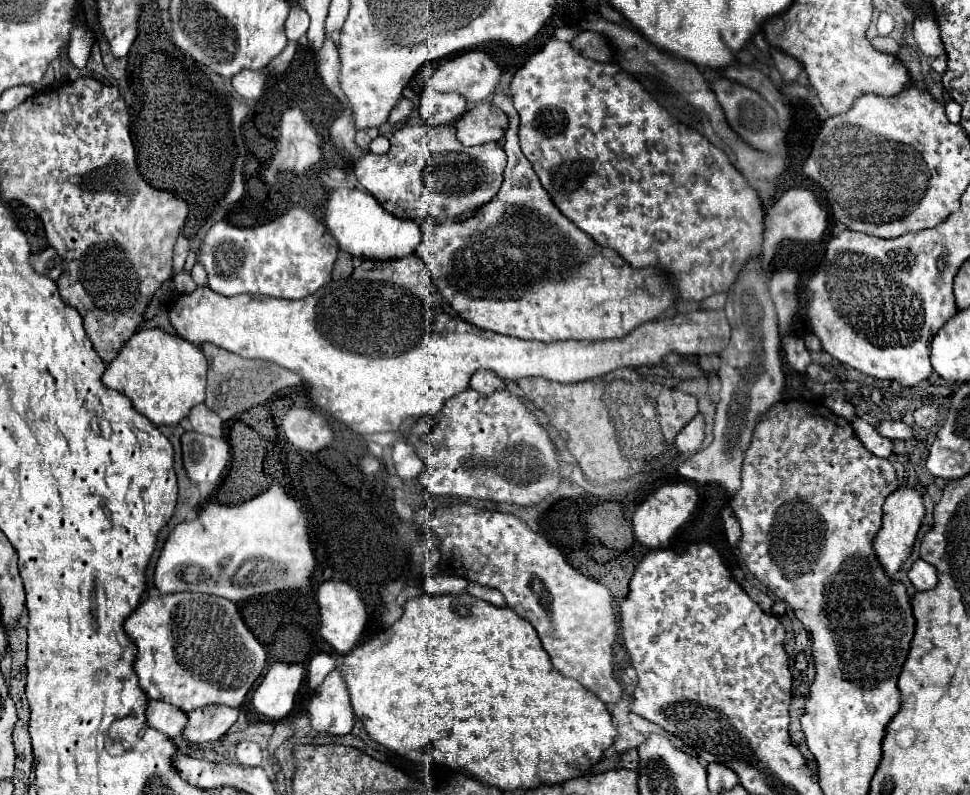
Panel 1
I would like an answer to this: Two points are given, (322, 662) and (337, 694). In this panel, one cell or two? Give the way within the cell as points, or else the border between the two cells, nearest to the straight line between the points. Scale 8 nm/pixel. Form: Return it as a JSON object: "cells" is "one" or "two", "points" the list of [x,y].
{"cells":"two","points":[[314,692],[323,684],[323,681],[327,678],[327,675],[329,675],[329,673],[332,673],[336,668],[338,668]]}

